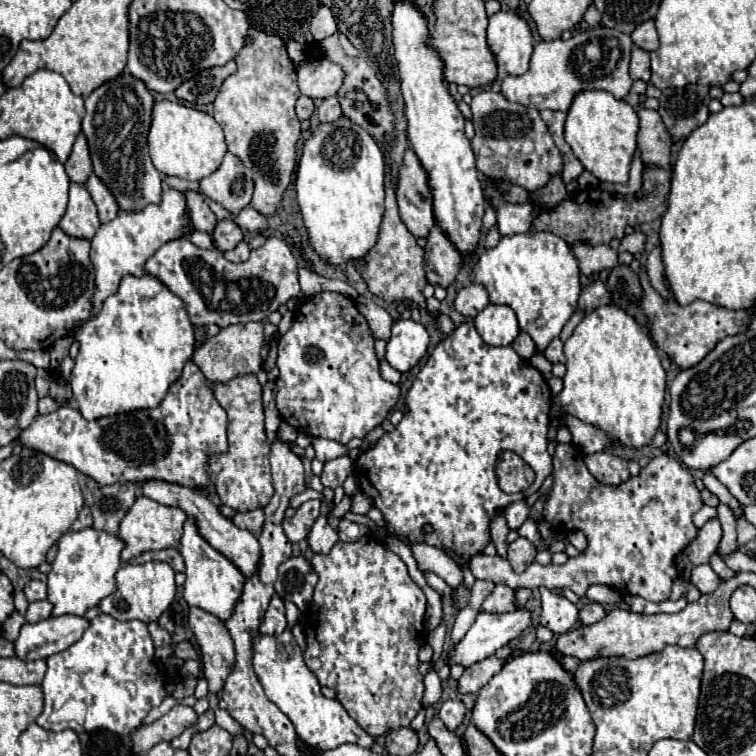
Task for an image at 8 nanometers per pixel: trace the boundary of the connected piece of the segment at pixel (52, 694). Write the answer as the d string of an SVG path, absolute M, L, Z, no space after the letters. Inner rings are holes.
M100 614L90 622L90 628L76 644L48 658L48 670L40 688L44 692L44 708L38 716L38 724L42 728L52 732L70 728L78 734L104 728L128 738L130 732L142 724L150 708L160 706L160 702L172 694L174 684L164 678L164 670L154 662L154 644L144 622L120 622L108 614Z

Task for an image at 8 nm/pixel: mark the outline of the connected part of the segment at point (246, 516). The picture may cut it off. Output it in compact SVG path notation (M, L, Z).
M258 508L256 512L244 512L244 514L240 514L240 512L236 512L234 514L234 518L232 518L232 522L238 526L238 528L244 528L244 530L248 530L248 532L252 532L256 538L260 536L260 532L262 532L262 524L264 524L264 510L262 508Z

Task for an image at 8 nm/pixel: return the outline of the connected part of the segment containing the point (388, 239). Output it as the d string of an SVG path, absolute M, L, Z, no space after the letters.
M386 184L386 214L380 226L380 238L376 246L368 252L368 258L364 258L362 264L362 278L366 280L372 294L388 300L412 300L418 306L426 308L426 300L422 296L422 290L426 286L424 278L424 250L416 244L416 238L406 230L404 222L398 216L398 206L392 188Z

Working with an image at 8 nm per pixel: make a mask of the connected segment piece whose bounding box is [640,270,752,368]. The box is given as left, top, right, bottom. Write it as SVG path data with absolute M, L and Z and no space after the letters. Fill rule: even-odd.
M646 270L640 272L640 282L644 288L644 298L640 302L640 308L644 310L644 316L652 322L652 340L680 368L694 366L712 350L712 346L716 346L716 342L720 342L720 338L726 338L728 334L744 332L752 320L752 314L748 310L738 310L738 312L724 310L722 306L712 306L708 302L692 302L690 306L680 306L674 298L666 302L650 286Z

